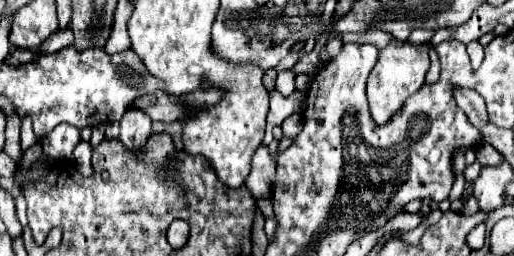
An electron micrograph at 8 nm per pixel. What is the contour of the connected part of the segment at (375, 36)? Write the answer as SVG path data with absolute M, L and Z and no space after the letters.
M373 30L373 32L367 32L367 34L345 34L341 38L343 42L363 42L363 44L375 44L379 50L385 48L393 38L391 34L383 34L379 30Z

